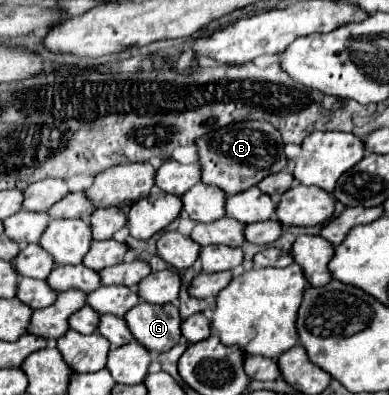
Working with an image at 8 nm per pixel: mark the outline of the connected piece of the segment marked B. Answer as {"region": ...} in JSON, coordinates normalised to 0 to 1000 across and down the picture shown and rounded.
{"region":[[[607,309],[509,349],[509,390],[519,420],[519,461],[571,476],[581,491],[612,491],[658,471],[674,451],[735,425],[730,359],[694,309]]]}

